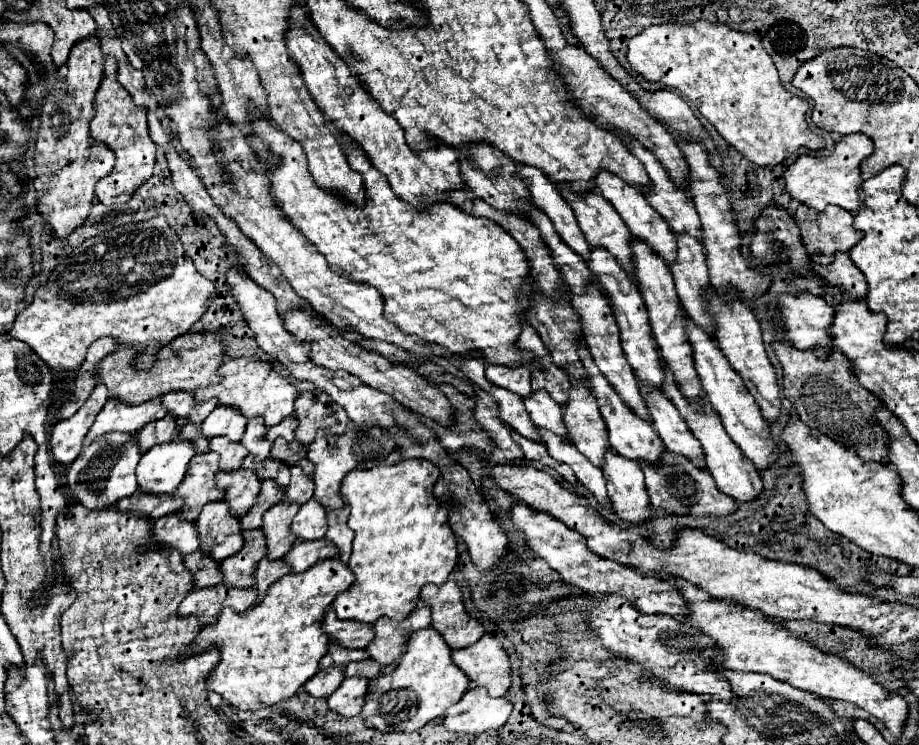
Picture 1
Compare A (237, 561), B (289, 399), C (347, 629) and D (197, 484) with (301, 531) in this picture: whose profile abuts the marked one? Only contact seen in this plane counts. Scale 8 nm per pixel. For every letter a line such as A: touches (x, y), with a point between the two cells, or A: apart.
A: apart
B: apart
C: apart
D: apart

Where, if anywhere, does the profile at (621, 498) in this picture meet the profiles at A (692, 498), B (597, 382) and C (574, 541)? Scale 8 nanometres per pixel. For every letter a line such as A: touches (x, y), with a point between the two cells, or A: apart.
A: touches (645, 485)
B: touches (624, 457)
C: apart

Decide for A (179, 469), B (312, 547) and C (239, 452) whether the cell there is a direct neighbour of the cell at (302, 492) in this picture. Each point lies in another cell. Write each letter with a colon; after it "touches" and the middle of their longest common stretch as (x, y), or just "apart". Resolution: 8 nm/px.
A: apart
B: apart
C: apart

